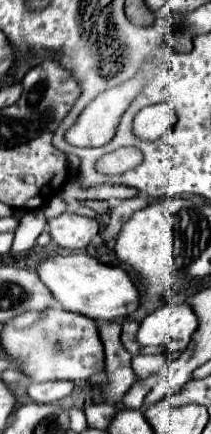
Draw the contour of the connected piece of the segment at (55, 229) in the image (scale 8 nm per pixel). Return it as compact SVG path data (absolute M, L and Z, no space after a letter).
M61 213L59 217L49 221L49 233L59 247L83 249L99 233L99 225L95 219L83 215Z

